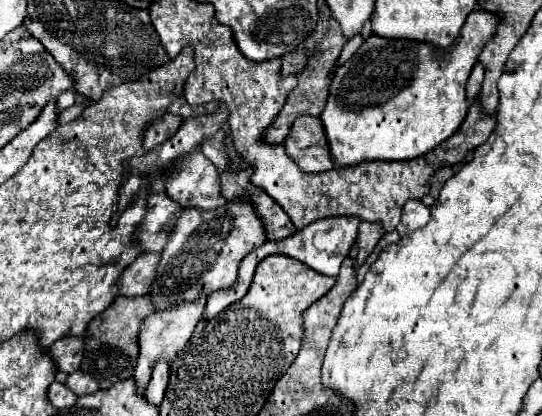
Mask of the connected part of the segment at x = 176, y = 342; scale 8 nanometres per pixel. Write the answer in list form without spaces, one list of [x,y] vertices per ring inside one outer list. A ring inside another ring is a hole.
[[[192,302],[188,306],[176,306],[176,310],[166,310],[164,314],[152,314],[148,316],[142,326],[140,326],[140,334],[138,334],[138,346],[140,346],[140,354],[138,354],[138,364],[134,368],[134,382],[136,388],[140,390],[140,394],[146,392],[148,382],[150,382],[150,374],[156,362],[170,362],[178,356],[178,352],[186,346],[186,342],[190,340],[196,322],[200,320],[202,312],[204,312],[204,304],[206,302]]]

